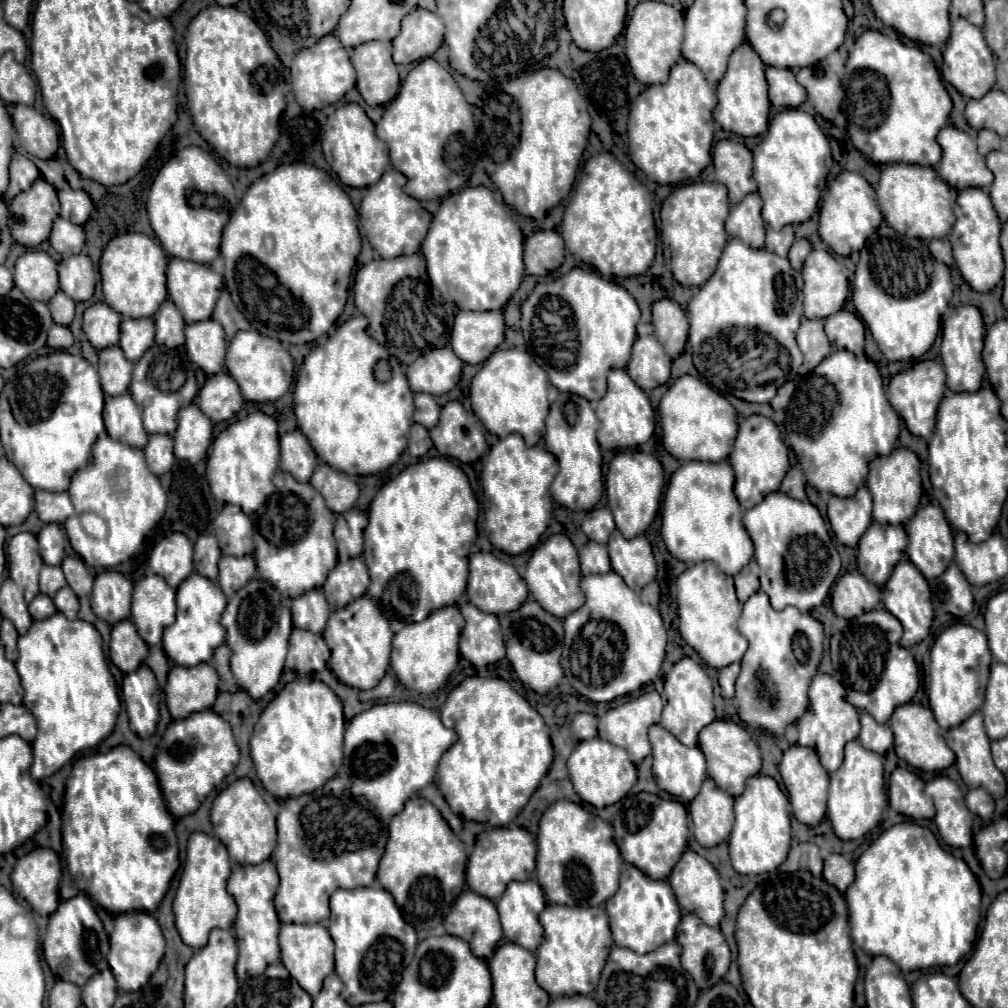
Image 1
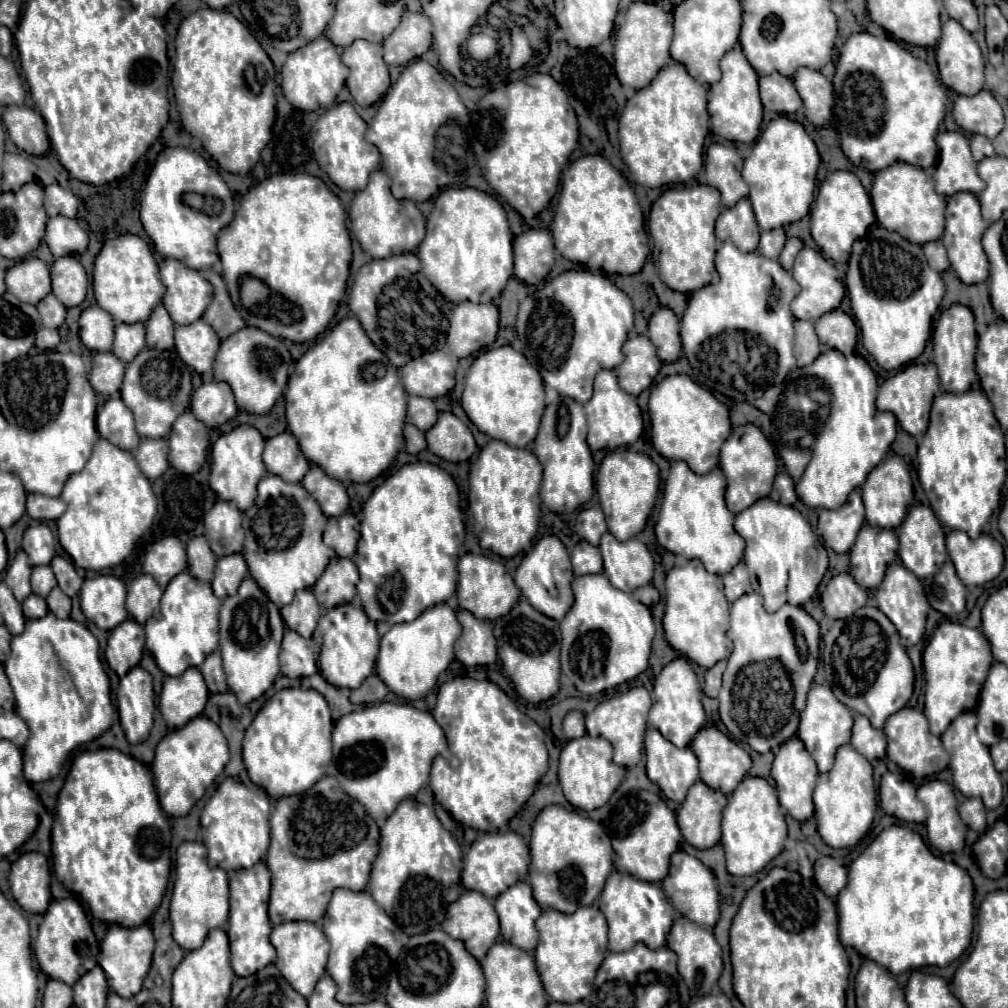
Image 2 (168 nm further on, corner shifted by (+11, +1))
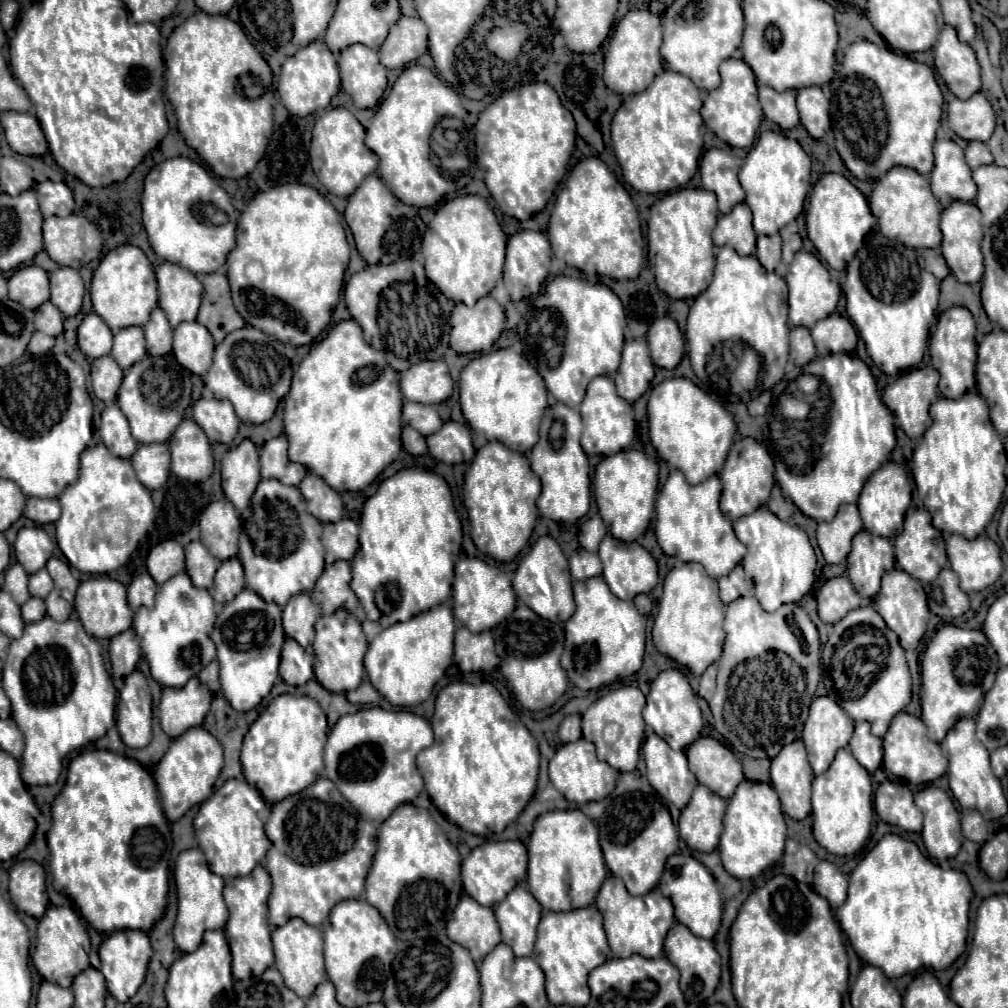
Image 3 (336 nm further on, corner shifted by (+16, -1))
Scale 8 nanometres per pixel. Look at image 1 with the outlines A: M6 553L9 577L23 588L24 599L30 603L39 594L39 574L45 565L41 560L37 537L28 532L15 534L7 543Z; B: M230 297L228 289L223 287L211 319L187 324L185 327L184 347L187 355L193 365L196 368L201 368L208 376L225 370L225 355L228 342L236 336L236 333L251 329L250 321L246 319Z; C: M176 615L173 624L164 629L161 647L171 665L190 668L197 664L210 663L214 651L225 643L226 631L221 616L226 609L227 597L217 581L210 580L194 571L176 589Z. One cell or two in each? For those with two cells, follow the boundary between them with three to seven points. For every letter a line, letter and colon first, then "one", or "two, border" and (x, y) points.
A: one
B: two, border (211, 319), (220, 325), (228, 341)
C: one

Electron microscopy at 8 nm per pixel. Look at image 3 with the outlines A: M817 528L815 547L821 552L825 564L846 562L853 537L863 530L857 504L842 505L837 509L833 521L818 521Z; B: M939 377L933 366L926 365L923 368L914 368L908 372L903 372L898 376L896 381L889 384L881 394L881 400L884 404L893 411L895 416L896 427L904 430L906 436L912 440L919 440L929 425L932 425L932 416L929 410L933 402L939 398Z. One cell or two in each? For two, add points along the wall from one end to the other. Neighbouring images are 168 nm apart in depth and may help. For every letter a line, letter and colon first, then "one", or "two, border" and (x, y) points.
A: one
B: one

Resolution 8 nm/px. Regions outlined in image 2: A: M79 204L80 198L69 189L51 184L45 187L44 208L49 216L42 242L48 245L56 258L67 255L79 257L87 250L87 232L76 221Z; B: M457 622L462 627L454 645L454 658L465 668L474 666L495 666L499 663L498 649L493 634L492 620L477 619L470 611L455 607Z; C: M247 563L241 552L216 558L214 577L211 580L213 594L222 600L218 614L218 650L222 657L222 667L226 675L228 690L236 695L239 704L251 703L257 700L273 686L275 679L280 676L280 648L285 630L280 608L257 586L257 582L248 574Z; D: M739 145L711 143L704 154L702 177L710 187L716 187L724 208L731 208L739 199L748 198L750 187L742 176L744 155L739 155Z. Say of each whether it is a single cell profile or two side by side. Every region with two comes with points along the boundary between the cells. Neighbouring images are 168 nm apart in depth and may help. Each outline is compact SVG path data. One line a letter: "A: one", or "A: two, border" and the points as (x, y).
A: two, border (48, 218), (56, 214), (75, 218)
B: one
C: two, border (248, 575), (240, 582), (236, 593), (221, 599)
D: one

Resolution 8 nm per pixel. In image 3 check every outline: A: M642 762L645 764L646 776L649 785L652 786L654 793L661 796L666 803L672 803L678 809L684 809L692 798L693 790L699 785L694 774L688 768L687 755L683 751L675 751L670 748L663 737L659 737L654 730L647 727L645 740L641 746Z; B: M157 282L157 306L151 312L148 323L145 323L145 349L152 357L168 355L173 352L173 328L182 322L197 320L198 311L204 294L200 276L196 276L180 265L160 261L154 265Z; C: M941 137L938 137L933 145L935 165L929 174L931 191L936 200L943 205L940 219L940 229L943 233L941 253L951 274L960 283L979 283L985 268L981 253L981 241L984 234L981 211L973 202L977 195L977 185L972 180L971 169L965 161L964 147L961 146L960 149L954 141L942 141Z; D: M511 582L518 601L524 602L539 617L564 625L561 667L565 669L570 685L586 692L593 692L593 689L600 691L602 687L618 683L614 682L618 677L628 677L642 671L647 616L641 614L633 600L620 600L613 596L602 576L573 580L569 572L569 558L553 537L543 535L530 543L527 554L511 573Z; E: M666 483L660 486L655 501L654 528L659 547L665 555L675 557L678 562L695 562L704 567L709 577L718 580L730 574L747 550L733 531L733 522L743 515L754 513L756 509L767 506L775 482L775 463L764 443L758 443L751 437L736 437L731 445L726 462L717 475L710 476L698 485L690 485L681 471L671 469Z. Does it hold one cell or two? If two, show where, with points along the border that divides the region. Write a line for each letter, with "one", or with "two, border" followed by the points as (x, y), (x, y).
A: one
B: two, border (157, 306), (162, 310), (168, 324), (172, 328)
C: two, border (972, 202), (954, 200), (943, 208)
D: two, border (573, 580), (572, 601), (574, 608), (571, 616), (564, 624)
E: two, border (717, 475), (722, 485), (718, 507), (733, 521)

